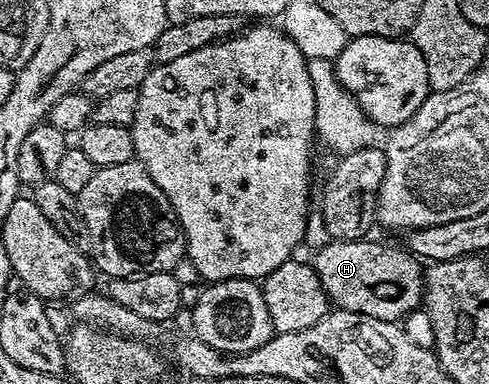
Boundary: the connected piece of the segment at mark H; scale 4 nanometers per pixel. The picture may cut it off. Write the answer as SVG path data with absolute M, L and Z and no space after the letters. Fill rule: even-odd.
M371 238L327 242L316 254L313 267L321 278L321 286L327 291L328 301L344 312L365 314L369 318L402 321L404 316L416 311L423 302L423 273L420 261L402 247L390 248L387 244L374 244Z

